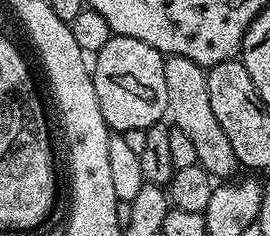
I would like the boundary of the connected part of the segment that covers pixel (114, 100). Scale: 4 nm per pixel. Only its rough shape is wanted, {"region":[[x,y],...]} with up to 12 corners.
{"region":[[111,34],[93,56],[111,132],[142,133],[168,105],[164,56]]}

